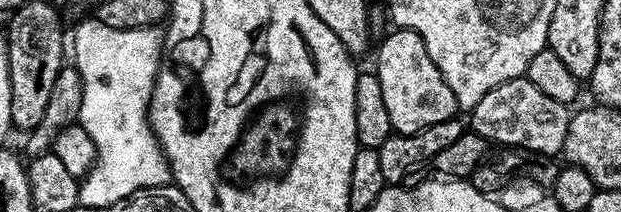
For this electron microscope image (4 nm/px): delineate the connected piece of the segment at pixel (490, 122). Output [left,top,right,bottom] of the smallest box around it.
[470,77,570,157]

